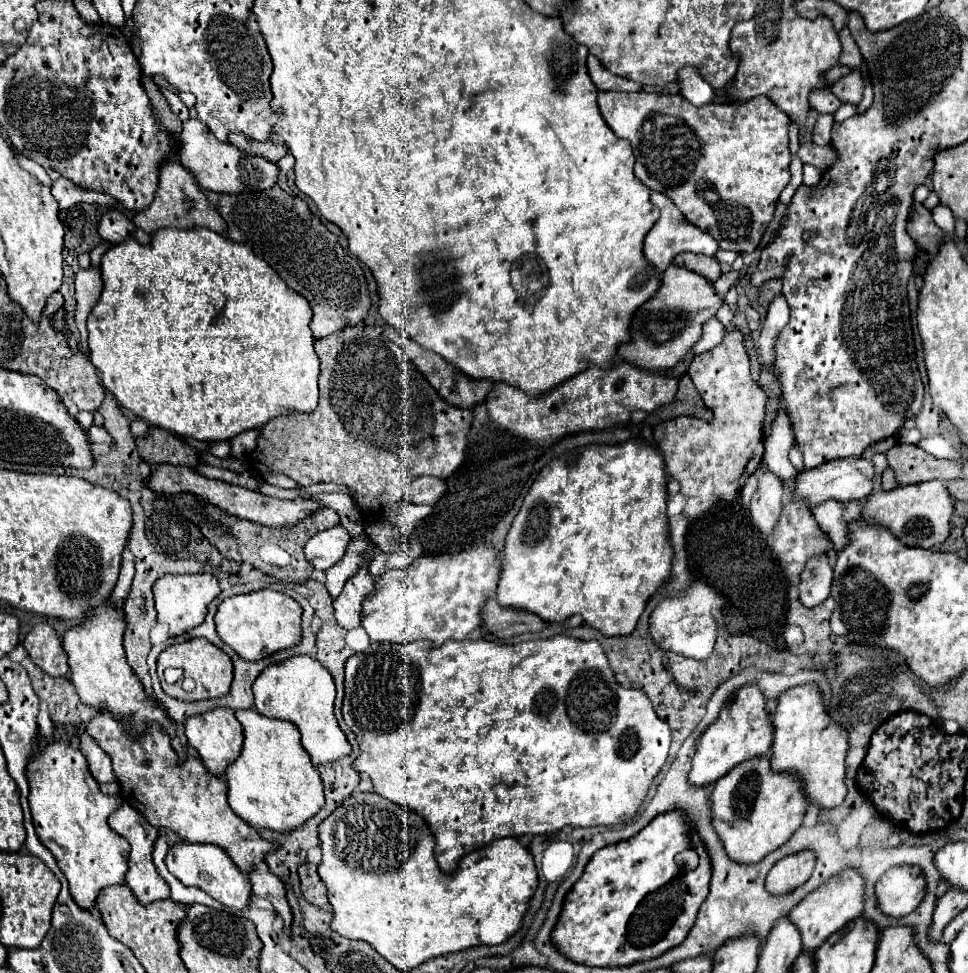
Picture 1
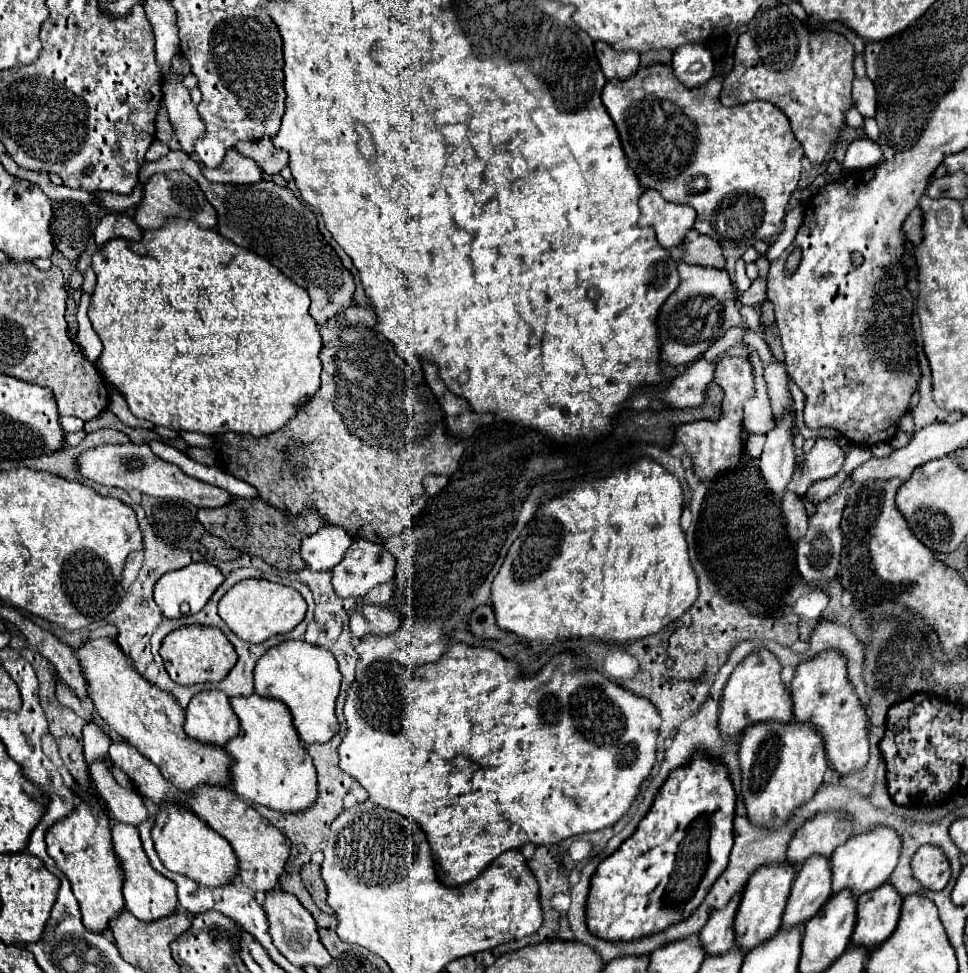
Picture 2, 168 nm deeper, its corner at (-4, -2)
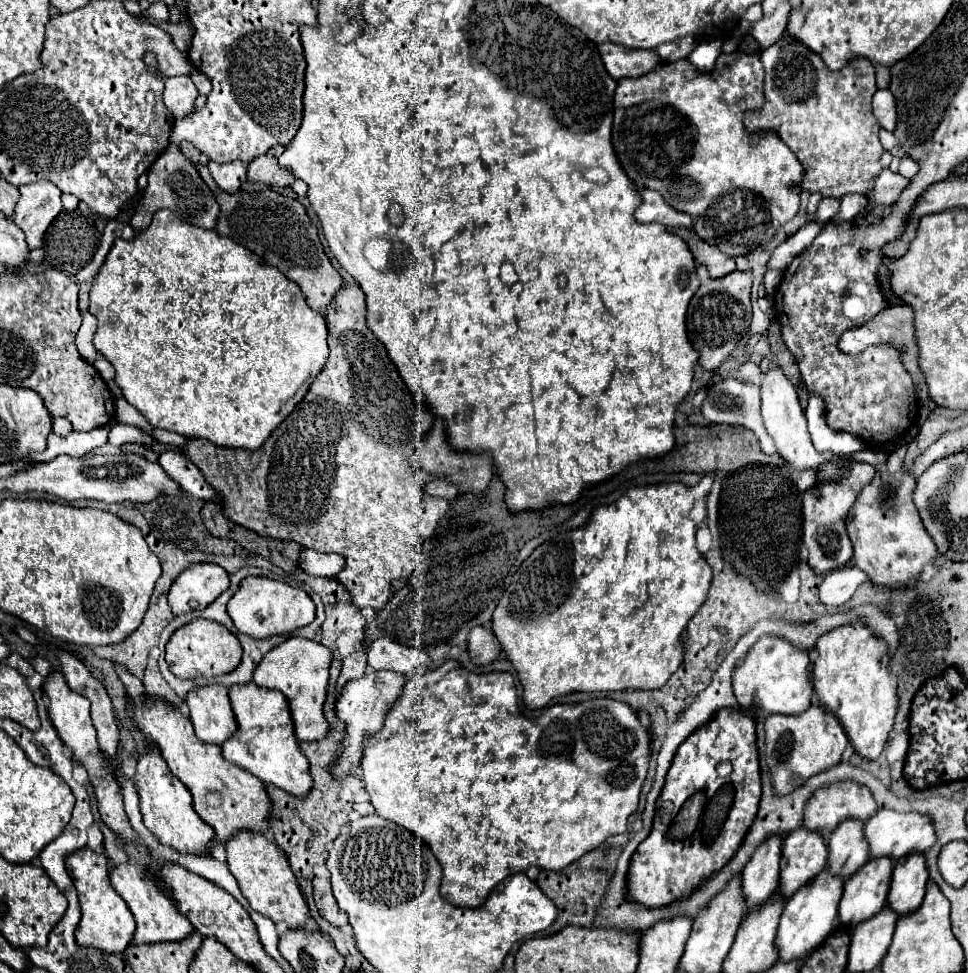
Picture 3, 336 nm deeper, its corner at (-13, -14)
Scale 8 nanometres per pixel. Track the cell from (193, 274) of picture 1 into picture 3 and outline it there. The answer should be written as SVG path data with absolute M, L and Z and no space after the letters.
M158 210L152 216L148 230L138 232L132 240L116 240L108 252L100 272L94 278L90 290L90 312L96 316L98 325L92 344L96 350L114 366L114 382L122 390L124 398L136 406L152 426L178 432L186 438L204 438L216 446L226 448L246 448L256 450L272 434L272 430L294 410L294 406L306 396L316 374L322 370L328 358L326 342L326 320L322 314L312 310L296 282L290 282L276 266L268 266L254 252L240 246L238 242L216 234L216 230L206 230L194 224L188 224L174 216L170 210Z

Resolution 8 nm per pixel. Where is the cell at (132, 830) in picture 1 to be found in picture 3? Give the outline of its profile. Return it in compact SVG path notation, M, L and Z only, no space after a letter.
M122 864L110 870L110 882L114 890L126 900L130 906L134 918L136 918L136 934L132 944L152 944L152 942L176 942L182 938L188 938L194 932L194 926L190 926L190 920L184 918L176 904L162 892L158 886L154 886L154 878L148 878L148 874L142 874L140 864Z

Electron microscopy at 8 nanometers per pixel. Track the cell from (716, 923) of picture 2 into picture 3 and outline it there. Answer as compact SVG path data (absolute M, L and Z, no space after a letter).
M774 834L774 838L768 838L762 846L758 846L754 858L750 858L750 862L744 866L742 884L746 892L748 910L754 908L758 902L768 900L770 894L776 890L778 854L782 854L782 838Z

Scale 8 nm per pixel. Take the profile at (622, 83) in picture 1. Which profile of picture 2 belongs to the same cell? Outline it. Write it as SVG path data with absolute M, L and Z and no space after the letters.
M605 42L595 44L595 54L597 54L599 66L601 66L607 80L631 78L639 68L639 54L633 54L633 52L619 54Z

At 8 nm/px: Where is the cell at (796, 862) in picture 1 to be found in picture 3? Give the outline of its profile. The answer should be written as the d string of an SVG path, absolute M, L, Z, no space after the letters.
M844 780L844 782L836 782L836 784L814 790L814 794L806 800L806 806L804 806L804 826L808 830L818 830L822 834L830 834L844 818L868 820L876 812L878 812L878 804L876 804L874 796L870 794L870 788L866 788L854 780Z

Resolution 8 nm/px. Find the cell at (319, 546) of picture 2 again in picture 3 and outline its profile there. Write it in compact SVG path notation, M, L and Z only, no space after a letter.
M304 548L298 558L298 568L312 576L334 578L344 568L344 558L338 554L322 554L312 548Z

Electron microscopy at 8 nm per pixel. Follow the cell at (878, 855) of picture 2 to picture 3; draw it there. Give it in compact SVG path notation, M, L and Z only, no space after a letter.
M880 808L870 822L866 822L866 840L870 844L870 858L890 856L894 860L908 856L912 852L926 852L936 842L936 830L932 824L932 816L920 812L896 812L888 808Z

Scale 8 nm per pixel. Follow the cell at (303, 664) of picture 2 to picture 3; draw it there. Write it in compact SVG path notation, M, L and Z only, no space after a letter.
M292 636L278 644L274 650L266 652L266 658L254 670L254 682L262 688L280 690L290 704L290 714L294 720L294 734L300 742L320 740L328 734L328 722L322 714L322 704L326 700L328 688L328 668L332 662L332 652L320 642Z

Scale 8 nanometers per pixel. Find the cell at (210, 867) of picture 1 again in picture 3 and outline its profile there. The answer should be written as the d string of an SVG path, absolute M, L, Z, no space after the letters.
M146 744L144 754L136 758L136 772L132 776L132 782L138 790L144 824L160 838L162 844L170 844L180 852L208 854L208 842L212 840L214 830L194 812L192 794L188 794L188 788L168 770L158 746Z

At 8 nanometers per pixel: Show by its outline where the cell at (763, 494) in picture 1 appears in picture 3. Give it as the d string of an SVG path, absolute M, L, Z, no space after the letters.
M780 366L768 368L768 372L764 376L764 382L762 382L762 412L764 412L762 416L764 416L764 426L766 426L768 434L772 436L772 440L776 442L778 452L782 454L782 458L786 460L786 464L794 472L800 472L800 470L806 470L806 468L812 468L812 466L820 466L820 464L826 464L831 461L842 462L855 460L868 462L876 466L877 464L885 463L890 455L888 452L870 448L847 456L834 454L834 452L818 452L812 446L812 440L810 440L810 434L808 434L808 428L806 428L806 416L804 416L802 406L800 406L800 400L798 400L798 392L792 386L792 382L786 378L786 374L782 372Z

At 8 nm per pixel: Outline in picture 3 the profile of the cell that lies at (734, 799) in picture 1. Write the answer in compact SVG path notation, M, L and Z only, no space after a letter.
M816 698L810 704L806 714L798 714L798 718L782 718L782 714L770 714L764 722L766 728L766 762L770 766L772 782L776 794L790 794L794 788L804 784L810 776L832 768L840 762L842 752L848 744L846 730L840 722L826 710Z

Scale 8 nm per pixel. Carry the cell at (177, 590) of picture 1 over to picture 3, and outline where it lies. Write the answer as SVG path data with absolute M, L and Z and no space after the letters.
M198 562L188 566L170 586L168 604L172 612L186 614L196 608L208 606L228 588L228 572L212 562Z

